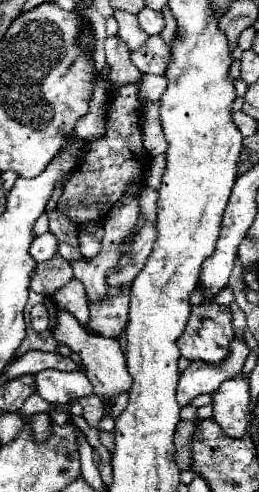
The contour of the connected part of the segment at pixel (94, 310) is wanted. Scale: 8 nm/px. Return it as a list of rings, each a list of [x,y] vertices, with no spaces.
[[[123,285],[121,295],[109,297],[107,303],[101,303],[95,307],[95,303],[89,303],[91,319],[89,329],[93,329],[99,335],[105,337],[119,337],[121,329],[127,325],[127,307],[129,307],[129,285]]]

